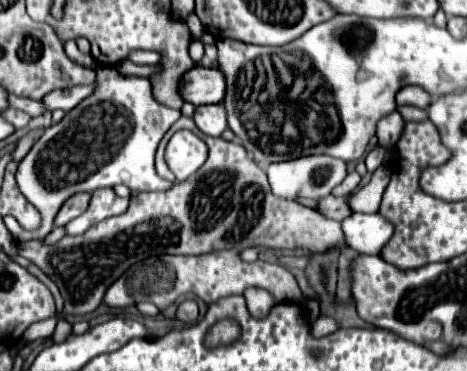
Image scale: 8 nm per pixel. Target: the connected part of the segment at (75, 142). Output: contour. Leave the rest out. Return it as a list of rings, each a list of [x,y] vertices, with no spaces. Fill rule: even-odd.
[[[97,66],[97,86],[91,96],[87,96],[83,102],[79,102],[73,110],[65,114],[65,118],[59,124],[49,126],[43,136],[33,144],[29,154],[21,160],[17,170],[17,184],[21,194],[39,210],[41,224],[35,230],[25,230],[19,226],[15,218],[3,218],[7,230],[15,240],[33,240],[33,238],[45,238],[51,228],[53,220],[63,206],[63,202],[77,194],[77,192],[93,192],[97,188],[113,188],[117,184],[125,184],[131,190],[147,192],[147,190],[167,190],[171,182],[163,180],[155,172],[155,152],[163,138],[163,134],[171,128],[173,122],[177,122],[181,116],[179,110],[167,108],[151,96],[151,82],[149,78],[139,76],[123,76],[115,72],[113,66]]]

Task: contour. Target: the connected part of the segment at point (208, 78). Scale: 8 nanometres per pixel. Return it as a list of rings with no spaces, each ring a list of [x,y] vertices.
[[[195,66],[187,70],[179,80],[179,94],[185,102],[193,106],[203,104],[219,104],[223,100],[225,80],[223,74],[215,68]]]

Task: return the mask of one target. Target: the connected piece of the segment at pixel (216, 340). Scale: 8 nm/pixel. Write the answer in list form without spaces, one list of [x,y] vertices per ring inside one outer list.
[[[226,319],[213,325],[205,337],[205,346],[213,348],[219,344],[229,344],[239,338],[240,326],[231,319]]]

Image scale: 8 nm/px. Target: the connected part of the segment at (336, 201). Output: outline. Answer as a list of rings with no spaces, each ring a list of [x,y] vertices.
[[[325,196],[325,198],[321,198],[321,200],[317,202],[317,210],[319,210],[319,214],[323,214],[325,218],[337,220],[337,222],[345,220],[345,218],[351,214],[351,210],[349,210],[349,206],[347,206],[347,196],[345,196],[345,198]]]

